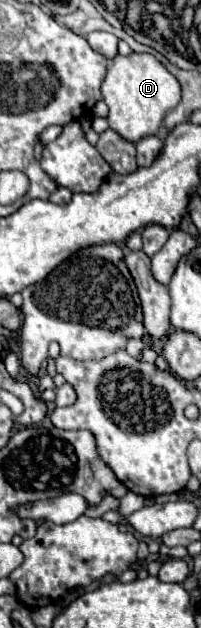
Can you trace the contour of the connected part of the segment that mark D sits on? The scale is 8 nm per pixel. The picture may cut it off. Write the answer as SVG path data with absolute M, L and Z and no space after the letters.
M132 53L130 57L116 55L102 83L102 97L110 107L110 129L122 139L138 143L148 135L156 135L164 115L180 103L180 83L150 53Z

